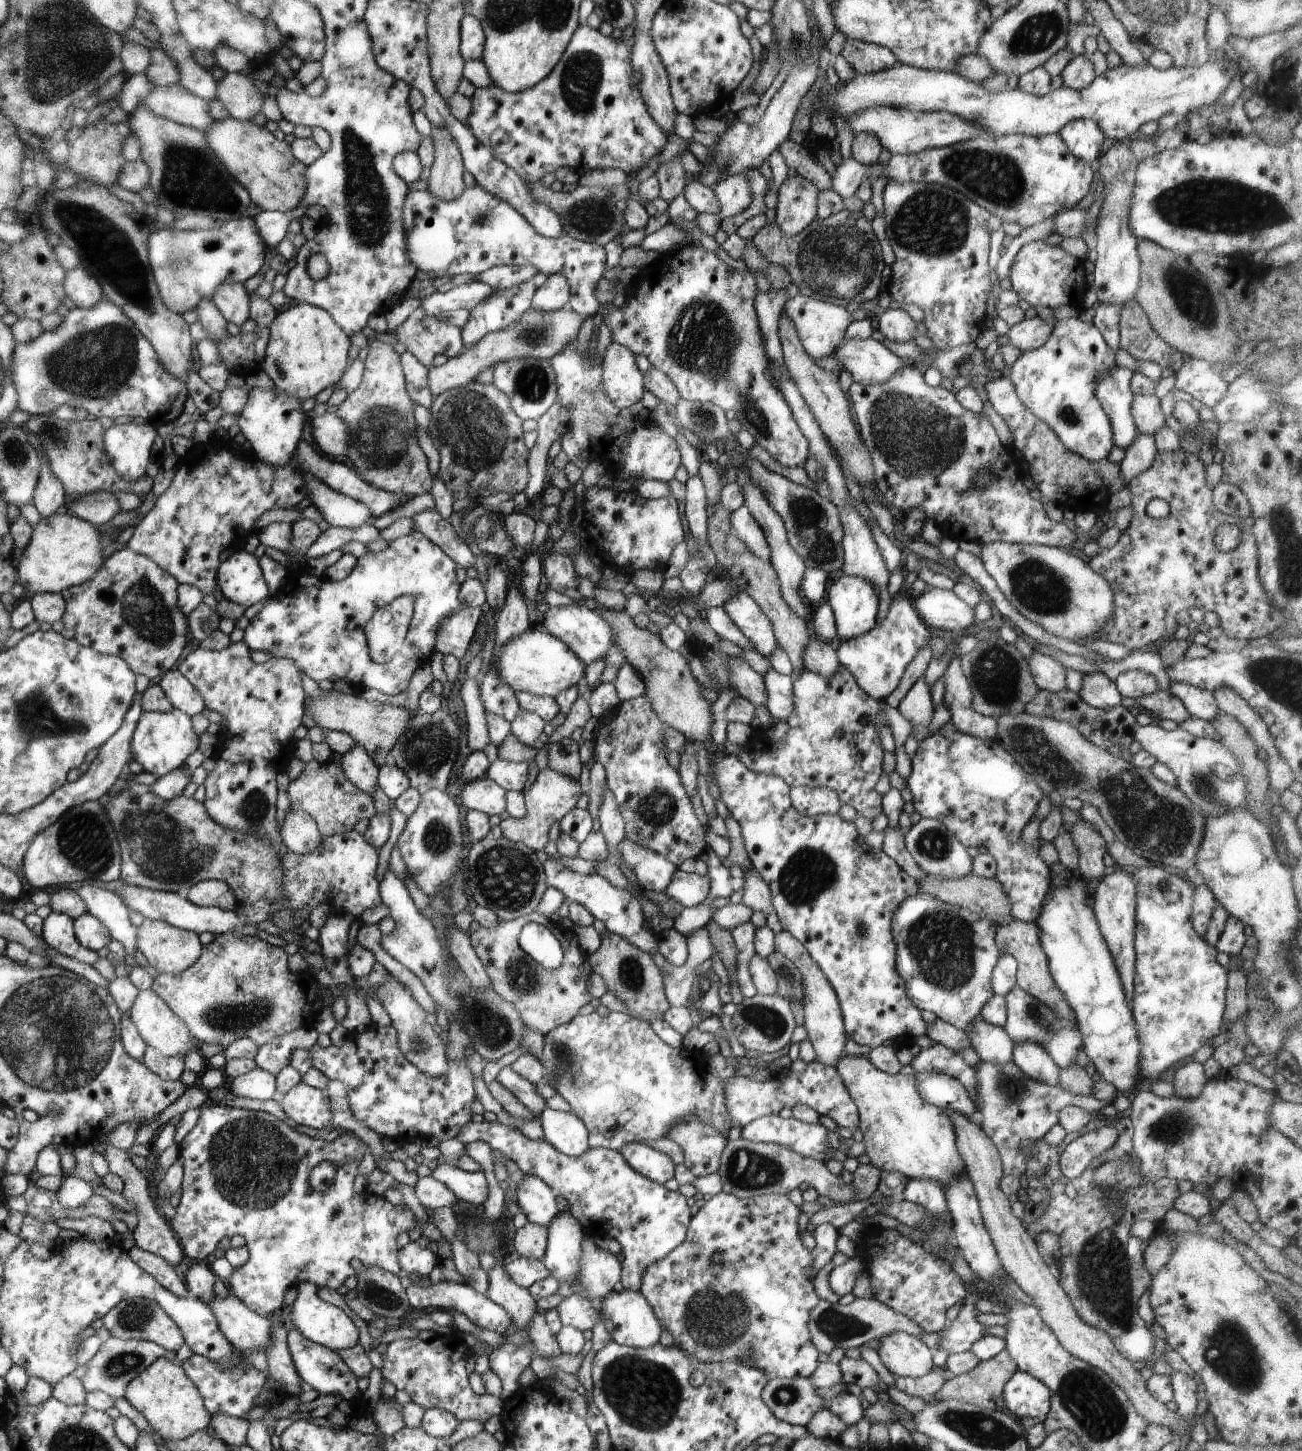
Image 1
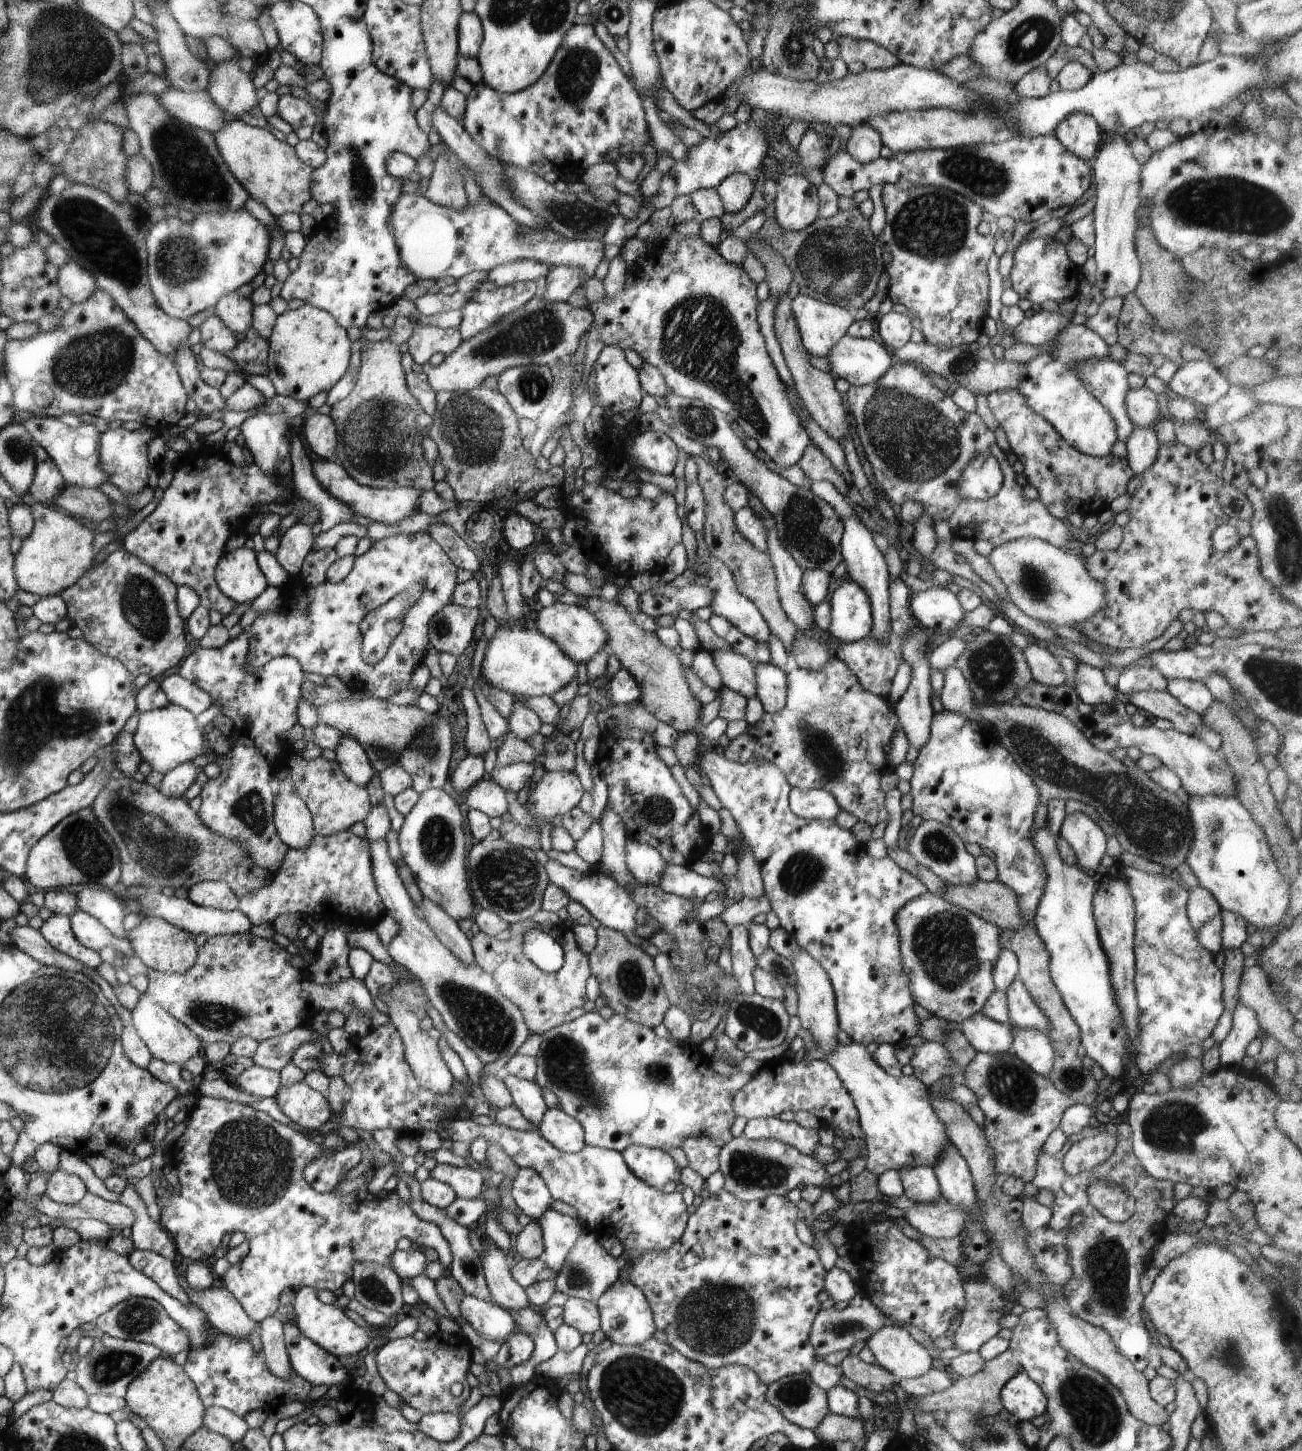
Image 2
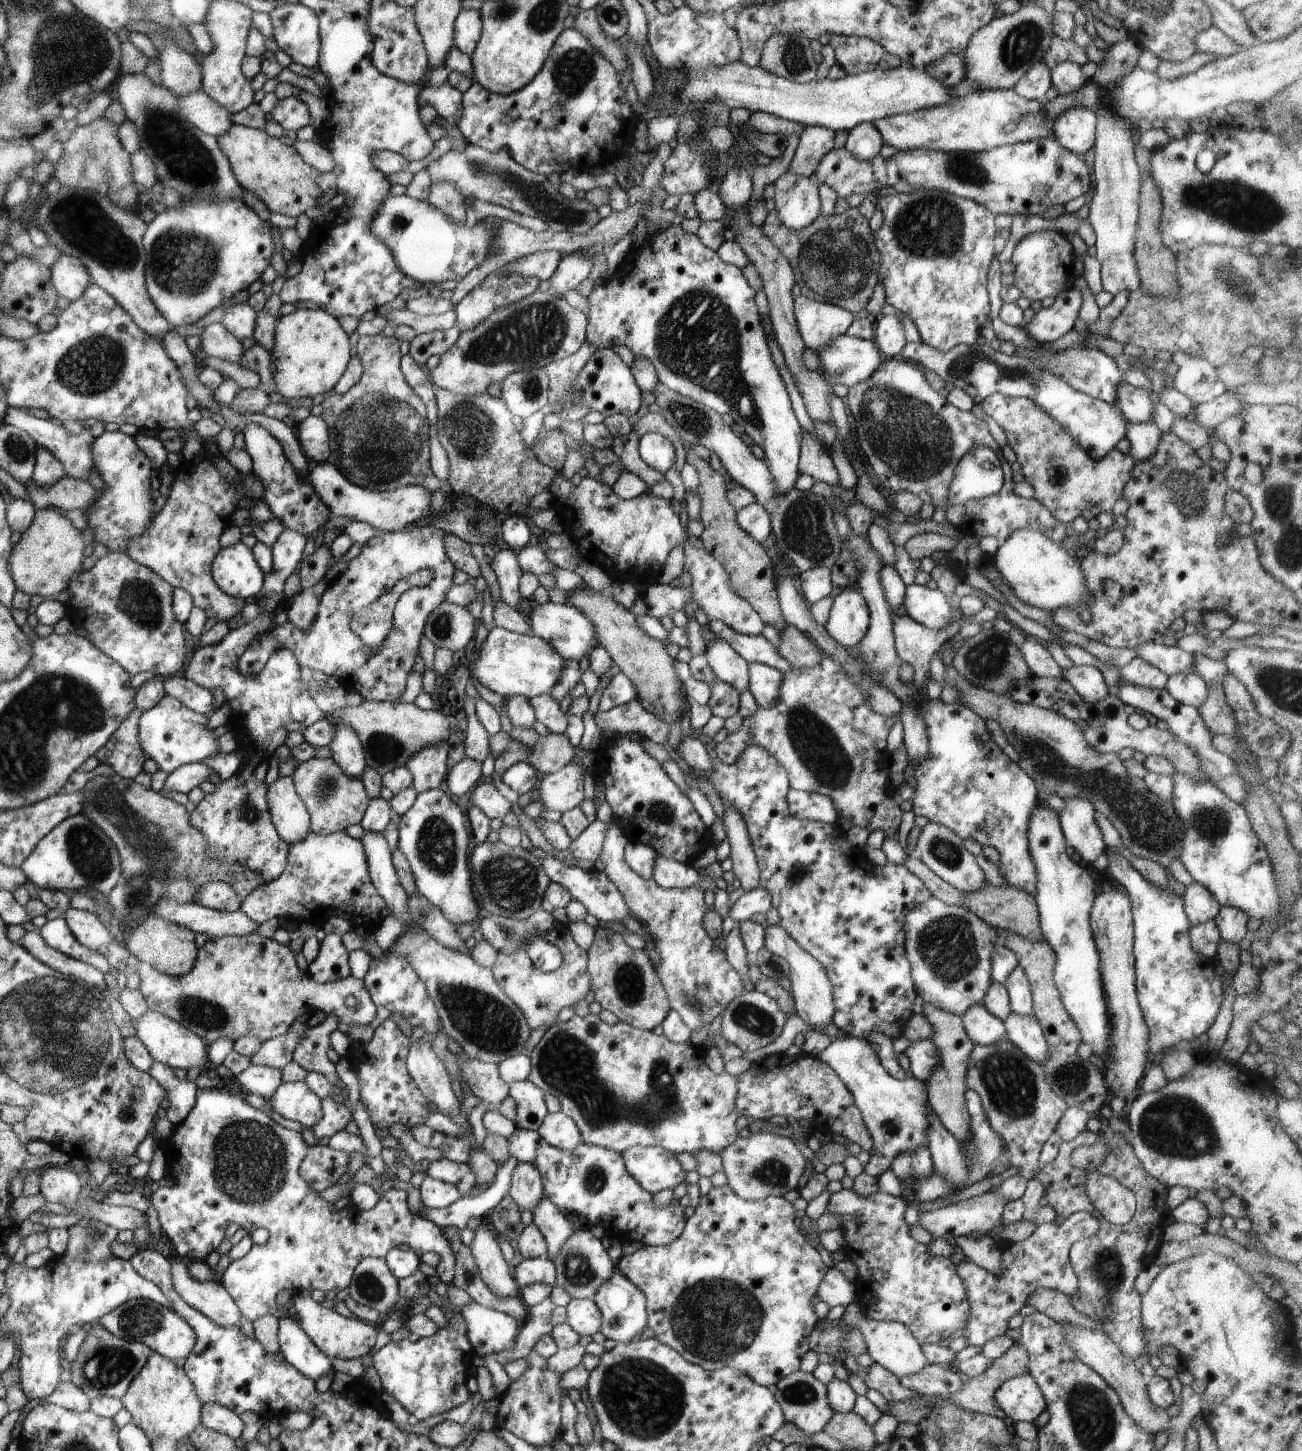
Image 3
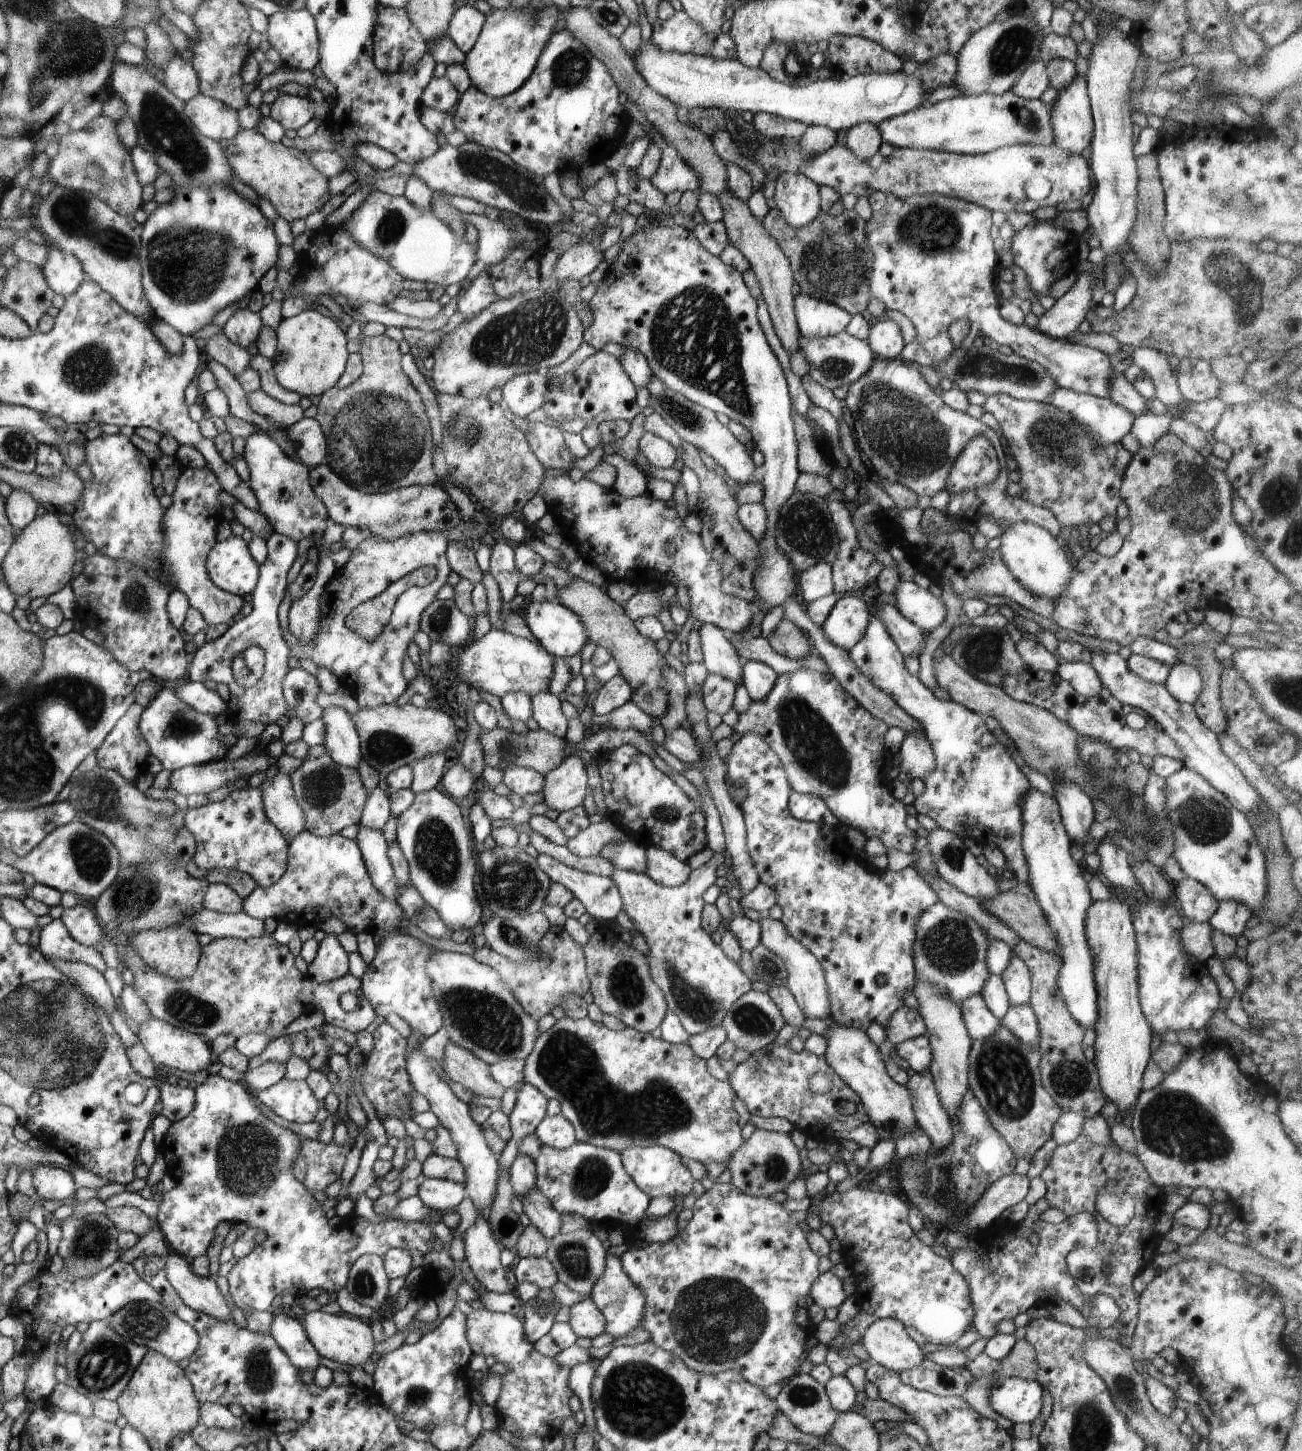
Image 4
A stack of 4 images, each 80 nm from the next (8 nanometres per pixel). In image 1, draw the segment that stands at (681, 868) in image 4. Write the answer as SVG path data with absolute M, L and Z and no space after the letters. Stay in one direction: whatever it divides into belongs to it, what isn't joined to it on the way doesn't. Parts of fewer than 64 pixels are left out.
M678 869L664 893L684 907L694 907L708 901L711 881L708 876L687 874Z

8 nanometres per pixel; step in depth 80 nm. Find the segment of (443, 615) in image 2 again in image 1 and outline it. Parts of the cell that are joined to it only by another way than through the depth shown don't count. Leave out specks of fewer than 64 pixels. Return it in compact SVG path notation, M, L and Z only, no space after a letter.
M468 607L446 618L436 628L436 651L444 656L462 659L476 633L480 616L485 615L482 607Z

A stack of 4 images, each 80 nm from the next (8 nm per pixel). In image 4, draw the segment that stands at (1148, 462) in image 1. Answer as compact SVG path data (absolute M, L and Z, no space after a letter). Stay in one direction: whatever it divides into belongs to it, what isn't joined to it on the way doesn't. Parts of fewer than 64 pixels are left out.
M1169 410L1166 414L1154 414L1154 412L1144 412L1140 414L1131 429L1131 434L1139 442L1140 448L1150 448L1164 434L1169 433L1170 422L1175 418L1176 413Z

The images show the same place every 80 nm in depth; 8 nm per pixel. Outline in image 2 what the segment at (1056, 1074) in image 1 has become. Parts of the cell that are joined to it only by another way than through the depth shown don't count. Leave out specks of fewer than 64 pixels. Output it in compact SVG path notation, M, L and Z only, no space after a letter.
M1011 1028L1013 1042L1011 1052L1018 1056L1032 1072L1050 1076L1056 1056L1051 1041L1036 1028Z

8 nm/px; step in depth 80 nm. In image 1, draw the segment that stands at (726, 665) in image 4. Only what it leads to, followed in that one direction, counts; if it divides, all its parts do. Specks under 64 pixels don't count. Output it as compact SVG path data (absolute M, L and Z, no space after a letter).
M738 657L730 658L730 684L739 696L750 700L755 708L766 706L768 694L764 678L758 672L754 672L752 666L746 660Z

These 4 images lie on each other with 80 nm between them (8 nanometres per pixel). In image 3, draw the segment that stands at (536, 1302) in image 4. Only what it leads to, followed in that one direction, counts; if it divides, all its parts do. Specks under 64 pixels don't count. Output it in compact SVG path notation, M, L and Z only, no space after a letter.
M549 1297L536 1306L528 1307L528 1318L521 1325L518 1336L514 1340L514 1348L498 1353L495 1356L497 1362L506 1366L520 1358L525 1359L539 1343L540 1338L544 1334L551 1333L553 1326L550 1324L550 1316L554 1308Z

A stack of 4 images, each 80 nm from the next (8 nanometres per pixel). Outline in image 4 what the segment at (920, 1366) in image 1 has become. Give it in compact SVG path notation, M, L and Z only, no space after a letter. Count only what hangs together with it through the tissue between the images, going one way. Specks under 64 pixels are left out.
M880 1319L862 1332L862 1346L875 1364L896 1374L912 1370L925 1359L925 1352L912 1340L900 1320Z

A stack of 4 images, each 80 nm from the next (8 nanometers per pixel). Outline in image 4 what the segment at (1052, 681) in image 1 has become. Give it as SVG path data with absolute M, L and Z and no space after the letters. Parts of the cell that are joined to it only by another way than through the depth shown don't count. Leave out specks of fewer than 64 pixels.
M1025 633L1025 637L1015 646L1028 670L1057 673L1059 666L1058 660L1056 660L1057 656L1048 652L1035 637Z

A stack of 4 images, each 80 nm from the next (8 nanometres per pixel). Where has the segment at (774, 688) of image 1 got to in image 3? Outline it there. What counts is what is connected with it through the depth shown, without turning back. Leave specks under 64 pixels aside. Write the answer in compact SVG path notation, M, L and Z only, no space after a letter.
M761 663L750 664L748 671L750 674L748 691L756 699L758 707L770 708L770 706L774 706L779 700L783 673Z

